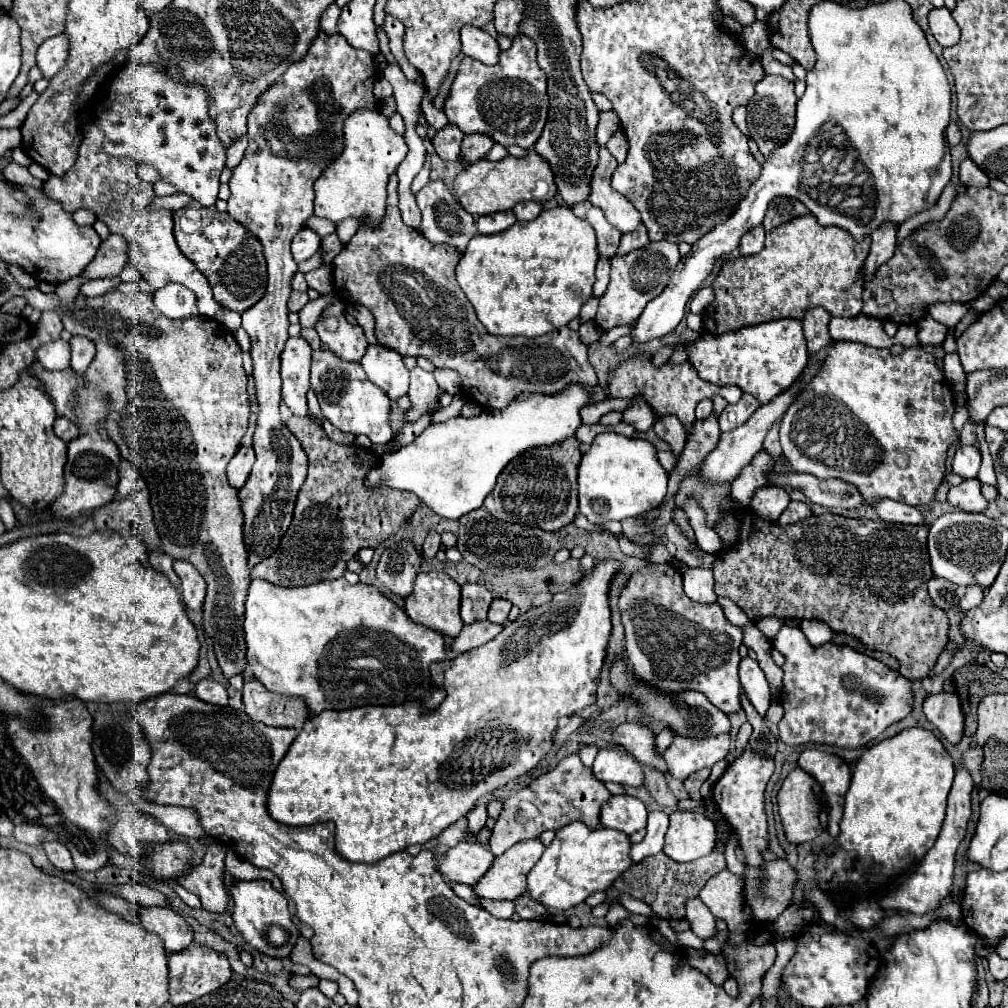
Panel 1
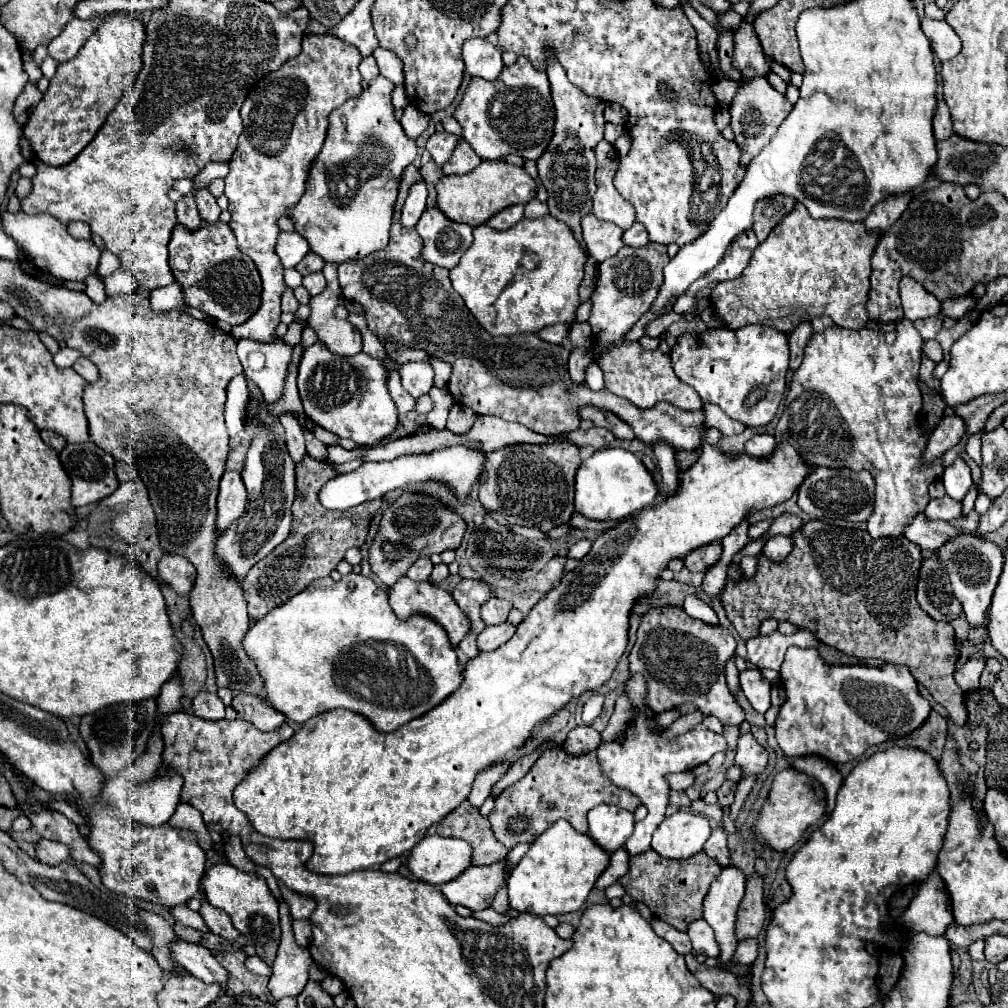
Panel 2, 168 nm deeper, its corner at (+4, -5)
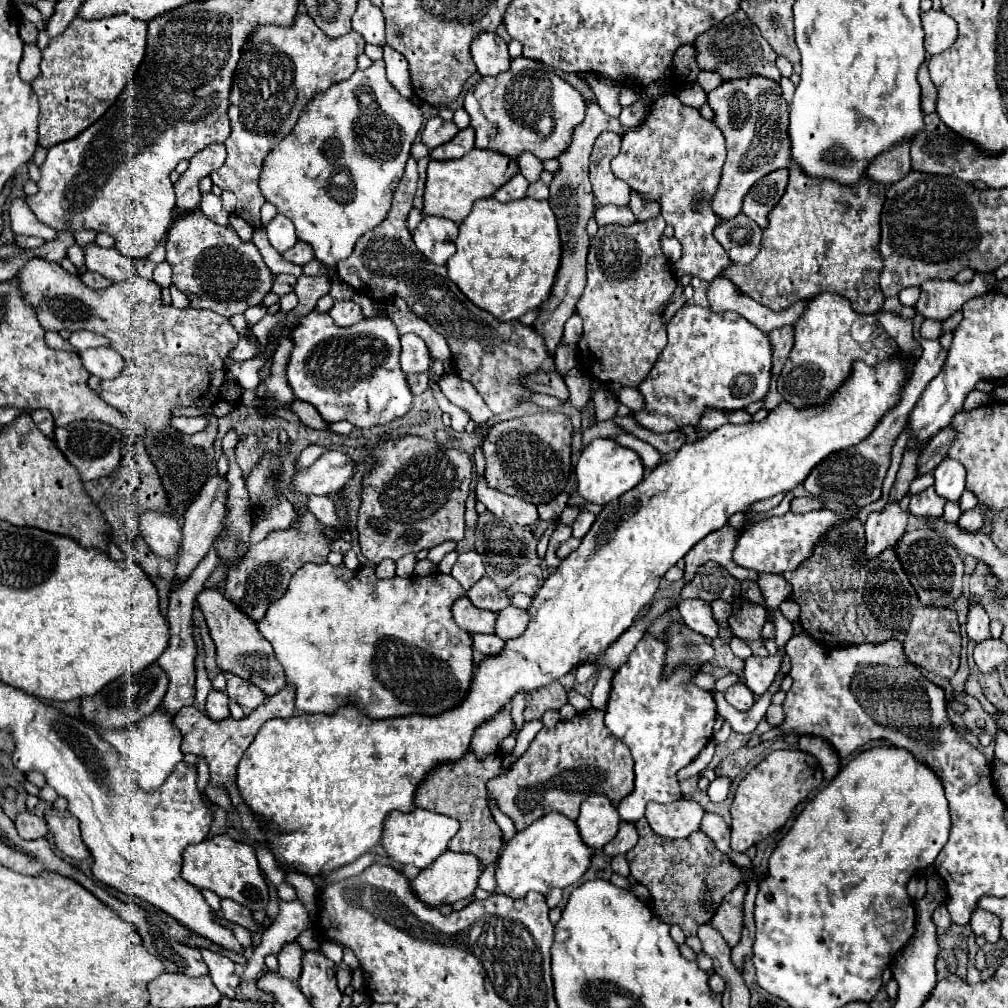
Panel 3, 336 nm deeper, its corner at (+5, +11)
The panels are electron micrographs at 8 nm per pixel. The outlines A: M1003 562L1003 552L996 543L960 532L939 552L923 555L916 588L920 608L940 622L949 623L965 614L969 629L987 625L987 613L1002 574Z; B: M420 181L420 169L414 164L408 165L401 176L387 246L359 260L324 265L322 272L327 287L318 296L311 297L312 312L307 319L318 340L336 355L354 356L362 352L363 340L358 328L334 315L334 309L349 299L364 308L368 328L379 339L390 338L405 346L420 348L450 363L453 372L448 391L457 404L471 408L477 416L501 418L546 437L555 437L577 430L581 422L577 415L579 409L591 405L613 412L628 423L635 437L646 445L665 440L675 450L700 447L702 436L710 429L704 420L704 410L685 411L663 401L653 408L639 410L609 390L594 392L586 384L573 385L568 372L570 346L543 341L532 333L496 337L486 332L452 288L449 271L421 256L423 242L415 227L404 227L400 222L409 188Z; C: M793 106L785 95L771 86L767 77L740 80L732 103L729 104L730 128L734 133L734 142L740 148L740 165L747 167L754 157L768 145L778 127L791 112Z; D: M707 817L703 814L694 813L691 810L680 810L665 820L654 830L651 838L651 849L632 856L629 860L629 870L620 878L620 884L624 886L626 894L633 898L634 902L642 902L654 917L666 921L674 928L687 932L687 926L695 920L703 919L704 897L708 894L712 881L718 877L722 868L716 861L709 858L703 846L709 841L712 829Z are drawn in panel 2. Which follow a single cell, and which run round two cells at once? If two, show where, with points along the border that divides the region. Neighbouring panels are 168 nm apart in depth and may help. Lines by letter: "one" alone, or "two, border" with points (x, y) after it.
A: two, border (937, 553), (936, 555), (944, 567), (953, 595), (961, 605), (963, 613)
B: two, border (338, 265), (336, 271), (337, 280), (344, 299)
C: one
D: two, border (651, 849), (663, 857), (671, 859), (686, 858), (698, 851), (702, 851)

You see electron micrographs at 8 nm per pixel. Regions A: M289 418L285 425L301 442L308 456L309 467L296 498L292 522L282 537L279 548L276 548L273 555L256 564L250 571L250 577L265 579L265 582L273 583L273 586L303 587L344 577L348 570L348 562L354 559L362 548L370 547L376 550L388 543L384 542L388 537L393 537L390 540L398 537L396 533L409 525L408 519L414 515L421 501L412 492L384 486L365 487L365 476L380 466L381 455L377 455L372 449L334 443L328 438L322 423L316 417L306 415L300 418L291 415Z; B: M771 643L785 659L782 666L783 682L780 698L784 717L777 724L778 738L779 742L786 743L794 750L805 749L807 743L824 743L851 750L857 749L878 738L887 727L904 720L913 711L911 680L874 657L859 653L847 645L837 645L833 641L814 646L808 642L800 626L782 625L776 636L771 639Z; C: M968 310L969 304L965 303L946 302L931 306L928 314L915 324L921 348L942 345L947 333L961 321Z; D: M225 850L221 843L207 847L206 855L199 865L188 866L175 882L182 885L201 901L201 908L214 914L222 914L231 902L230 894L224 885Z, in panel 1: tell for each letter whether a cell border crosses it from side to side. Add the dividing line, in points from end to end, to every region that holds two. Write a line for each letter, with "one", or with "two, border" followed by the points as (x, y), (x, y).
A: one
B: one
C: two, border (928, 314), (939, 322), (950, 330)
D: one

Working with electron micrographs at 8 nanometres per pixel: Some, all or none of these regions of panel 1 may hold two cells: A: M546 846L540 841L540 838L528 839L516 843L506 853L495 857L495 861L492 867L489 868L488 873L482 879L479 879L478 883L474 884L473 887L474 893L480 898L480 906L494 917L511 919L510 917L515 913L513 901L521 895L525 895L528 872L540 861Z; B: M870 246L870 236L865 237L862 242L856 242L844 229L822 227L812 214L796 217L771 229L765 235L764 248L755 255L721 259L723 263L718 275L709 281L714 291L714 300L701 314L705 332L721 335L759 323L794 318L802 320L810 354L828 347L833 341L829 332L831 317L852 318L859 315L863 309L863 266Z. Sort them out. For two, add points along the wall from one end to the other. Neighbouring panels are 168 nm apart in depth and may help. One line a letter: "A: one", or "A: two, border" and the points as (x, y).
A: two, border (480, 898), (510, 900), (512, 902)
B: two, border (831, 316), (821, 306), (814, 306), (803, 315), (802, 319)

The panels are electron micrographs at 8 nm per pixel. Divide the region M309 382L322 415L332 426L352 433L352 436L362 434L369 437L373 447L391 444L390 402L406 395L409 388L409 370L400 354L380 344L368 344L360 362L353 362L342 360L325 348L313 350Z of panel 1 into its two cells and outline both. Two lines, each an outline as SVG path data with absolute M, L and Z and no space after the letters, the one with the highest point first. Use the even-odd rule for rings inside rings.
M369 345L360 360L368 380L380 387L391 401L406 395L409 388L409 370L396 351L383 345Z
M325 348L318 349L318 351L313 350L309 382L316 393L322 415L325 420L332 423L332 426L337 427L340 431L352 433L352 436L362 434L369 437L373 447L387 445L387 443L391 444L393 432L388 422L391 400L380 387L368 380L359 362L342 360L332 352L325 350Z

